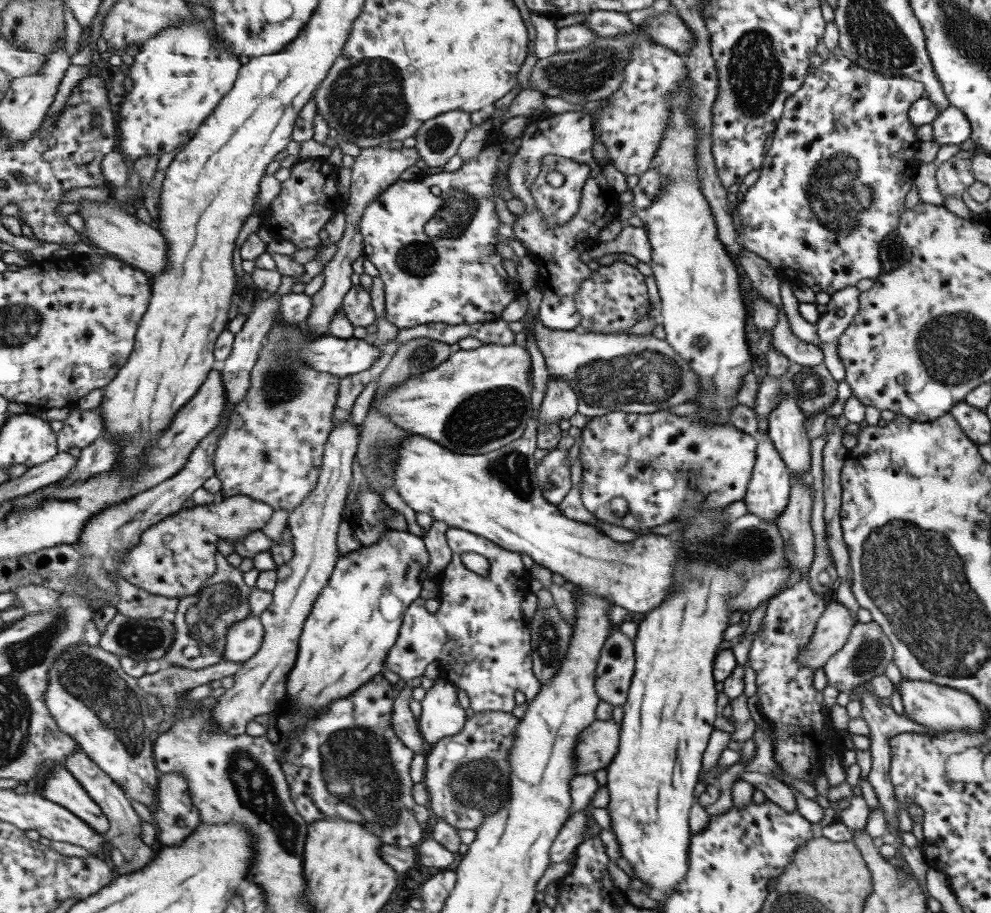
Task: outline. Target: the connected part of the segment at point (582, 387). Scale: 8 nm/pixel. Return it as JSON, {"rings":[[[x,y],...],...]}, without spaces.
{"rings":[[[536,286],[525,292],[528,305],[521,319],[524,332],[529,331],[544,356],[549,378],[567,382],[577,395],[576,411],[583,416],[598,417],[613,411],[637,414],[665,410],[670,406],[695,400],[700,392],[699,380],[665,339],[650,334],[583,333],[578,330],[551,330],[538,320],[541,290]]]}

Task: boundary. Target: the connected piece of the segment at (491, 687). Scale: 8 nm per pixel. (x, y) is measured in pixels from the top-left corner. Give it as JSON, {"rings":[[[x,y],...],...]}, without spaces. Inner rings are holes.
{"rings":[[[450,527],[446,532],[453,554],[451,562],[440,577],[441,593],[438,594],[442,604],[440,609],[431,614],[422,603],[413,603],[404,616],[404,623],[398,642],[390,650],[386,668],[395,672],[405,682],[421,677],[431,662],[447,664],[447,678],[468,696],[473,714],[479,712],[507,712],[515,708],[513,694],[519,690],[526,701],[531,700],[540,688],[539,681],[532,673],[530,632],[527,630],[527,618],[521,613],[521,600],[529,590],[530,573],[524,567],[519,552],[511,552],[501,545],[488,541],[486,537],[477,536],[460,528]],[[467,552],[481,554],[488,562],[486,576],[473,573],[461,563],[461,556]]]}

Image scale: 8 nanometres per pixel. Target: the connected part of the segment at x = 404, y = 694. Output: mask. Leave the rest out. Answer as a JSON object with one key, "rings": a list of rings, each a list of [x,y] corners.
{"rings":[[[408,685],[403,688],[394,700],[394,726],[395,733],[405,736],[408,748],[415,754],[429,753],[429,747],[423,735],[421,735],[420,725],[417,718],[411,711],[411,689]]]}

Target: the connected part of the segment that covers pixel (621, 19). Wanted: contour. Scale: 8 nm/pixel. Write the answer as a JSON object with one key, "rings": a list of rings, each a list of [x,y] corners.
{"rings":[[[594,10],[586,15],[584,25],[589,25],[589,32],[599,37],[619,37],[635,31],[637,26],[627,19],[627,13],[612,10]]]}

